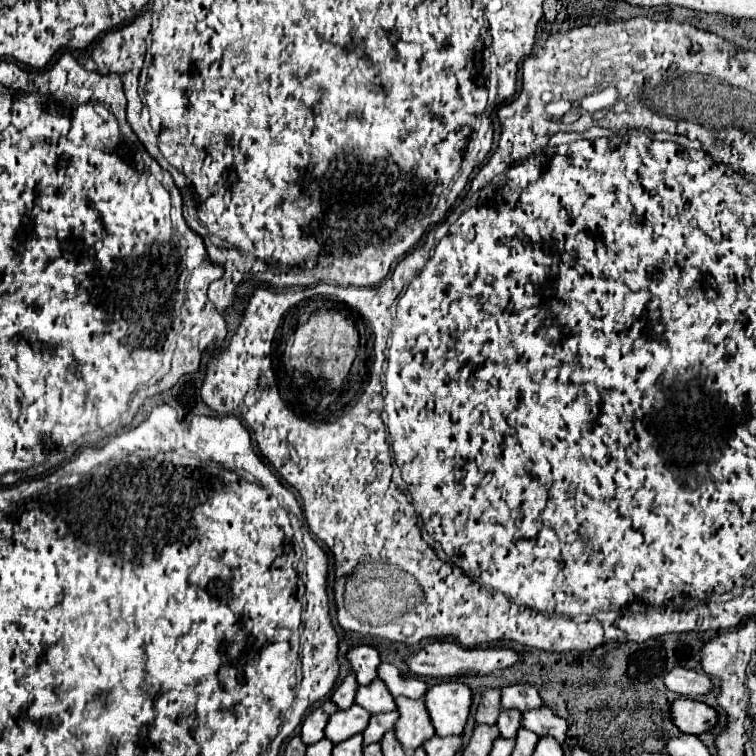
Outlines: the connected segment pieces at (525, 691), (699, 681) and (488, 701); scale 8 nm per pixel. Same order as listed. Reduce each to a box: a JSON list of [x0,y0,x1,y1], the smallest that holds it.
[[502,684,542,710],[664,668,712,698],[474,690,500,724]]

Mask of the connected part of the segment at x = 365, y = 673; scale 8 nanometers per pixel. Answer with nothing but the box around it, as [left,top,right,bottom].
[346,646,380,684]

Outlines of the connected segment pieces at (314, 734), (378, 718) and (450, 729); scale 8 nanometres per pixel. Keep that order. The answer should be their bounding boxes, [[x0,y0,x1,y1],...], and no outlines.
[[300,700,338,744],[362,712,396,746],[424,682,472,736]]

